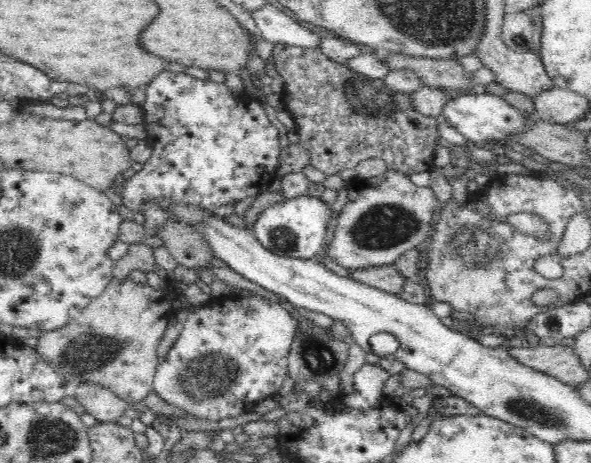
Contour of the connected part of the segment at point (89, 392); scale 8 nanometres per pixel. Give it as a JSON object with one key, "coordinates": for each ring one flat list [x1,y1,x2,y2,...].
{"coordinates":[[80,383,75,389,75,398,84,407,85,413,96,418,97,423,117,423,128,407,117,394,91,383]]}

